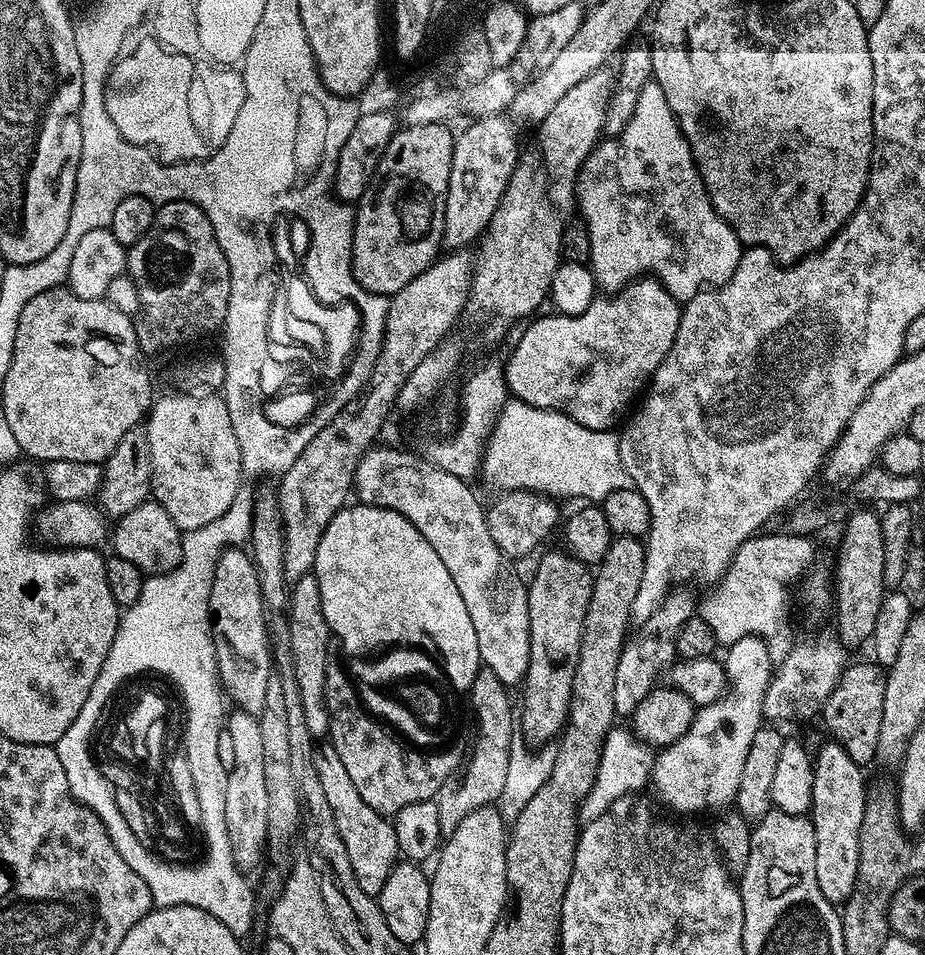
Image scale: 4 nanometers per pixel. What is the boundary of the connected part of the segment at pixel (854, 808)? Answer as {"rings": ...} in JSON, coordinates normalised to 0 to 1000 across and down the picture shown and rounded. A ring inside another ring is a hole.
{"rings":[[[894,777],[886,784],[880,787],[880,823],[878,824],[878,845],[876,847],[876,858],[880,865],[880,916],[884,918],[884,932],[889,932],[889,936],[898,947],[910,949],[919,940],[919,936],[923,936],[923,924],[928,919],[928,890],[930,889],[930,870],[932,869],[932,857],[936,852],[936,840],[938,839],[939,826],[934,826],[934,808],[935,805],[931,801],[923,798],[923,794],[919,794],[919,790],[915,790],[915,785],[910,785],[910,781],[903,777]]]}

